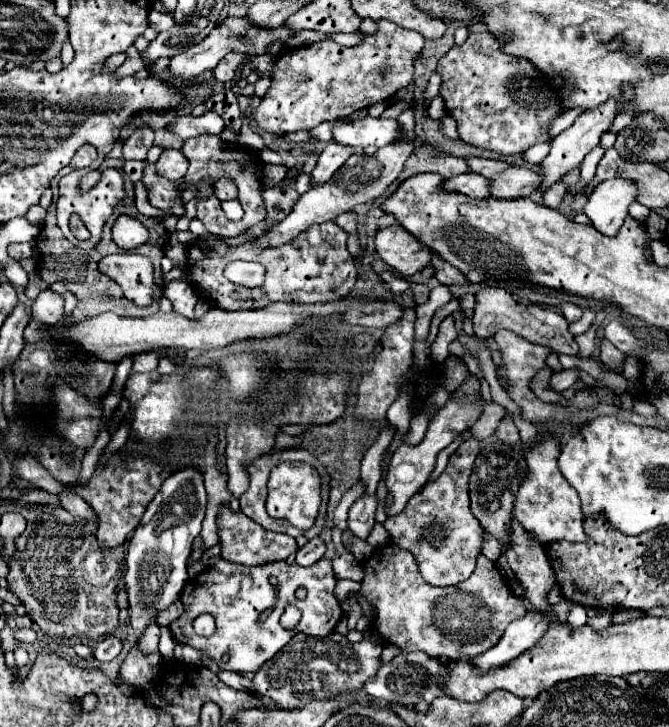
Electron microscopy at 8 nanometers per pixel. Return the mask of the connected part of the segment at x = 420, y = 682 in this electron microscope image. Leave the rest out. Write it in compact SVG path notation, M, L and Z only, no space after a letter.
M413 651L413 653L399 653L393 661L385 663L379 667L377 675L373 675L365 683L365 691L371 697L381 697L387 699L389 703L399 703L399 705L415 705L419 699L425 699L431 703L435 697L443 695L441 687L437 687L437 681L441 677L447 677L447 665L441 659L431 659L423 651Z

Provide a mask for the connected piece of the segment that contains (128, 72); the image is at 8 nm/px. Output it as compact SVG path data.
M130 47L126 50L126 54L129 60L126 59L125 62L115 71L119 79L134 76L138 71L145 68L145 64L136 48Z

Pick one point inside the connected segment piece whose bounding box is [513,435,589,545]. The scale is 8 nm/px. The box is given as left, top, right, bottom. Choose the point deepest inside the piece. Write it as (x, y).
(546, 505)

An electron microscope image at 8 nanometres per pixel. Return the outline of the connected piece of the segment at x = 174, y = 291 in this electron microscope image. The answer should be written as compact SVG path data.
M173 281L165 287L165 295L171 299L173 309L185 317L195 320L195 303L199 301L199 295L195 295L195 289L189 283L183 281Z

